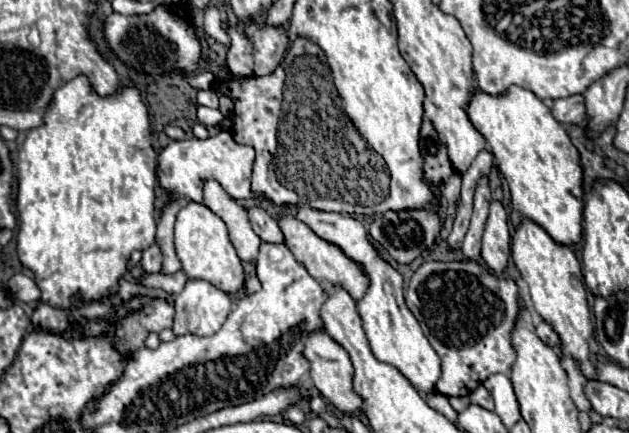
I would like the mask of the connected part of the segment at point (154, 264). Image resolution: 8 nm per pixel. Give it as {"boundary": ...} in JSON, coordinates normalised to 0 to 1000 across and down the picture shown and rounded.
{"boundary":[[[243,561],[240,570],[234,570],[227,580],[227,598],[224,598],[224,612],[231,626],[237,630],[253,630],[256,626],[256,607],[259,607],[259,584],[253,575],[250,561]]]}

